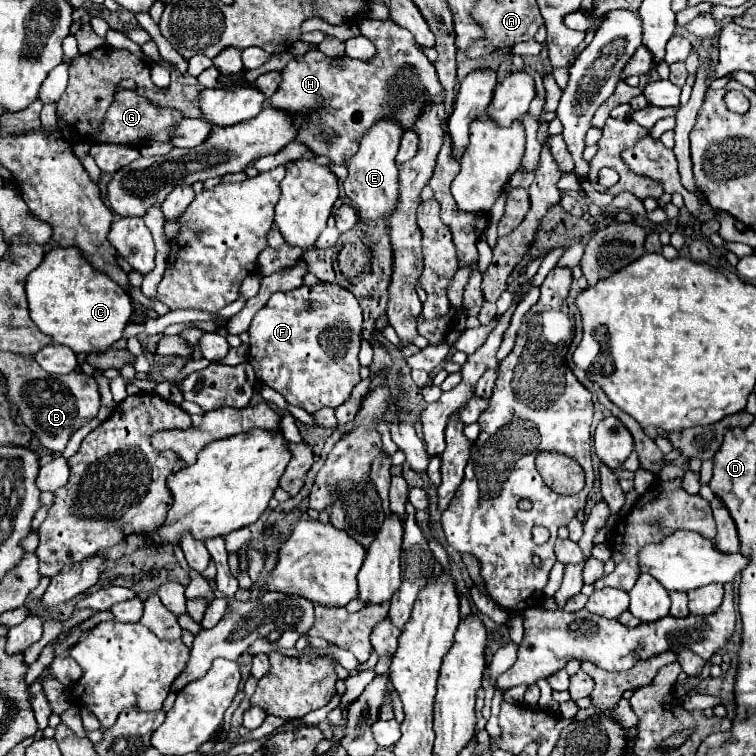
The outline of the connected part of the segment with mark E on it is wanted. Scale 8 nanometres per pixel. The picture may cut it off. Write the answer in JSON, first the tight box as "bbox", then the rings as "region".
{"bbox":[344,120,404,218],"region":[[[376,120],[362,136],[358,152],[346,160],[348,178],[344,192],[356,206],[360,218],[388,218],[398,202],[398,166],[394,162],[404,130],[394,120]]]}

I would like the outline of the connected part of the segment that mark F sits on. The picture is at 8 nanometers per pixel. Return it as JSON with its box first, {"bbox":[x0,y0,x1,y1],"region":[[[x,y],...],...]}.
{"bbox":[248,282,362,414],"region":[[[328,282],[316,286],[300,286],[292,292],[276,292],[270,302],[260,310],[250,324],[250,352],[248,362],[252,364],[260,384],[280,392],[288,404],[304,408],[314,414],[320,408],[340,406],[360,382],[360,334],[362,334],[362,308],[358,300],[344,288]]]}

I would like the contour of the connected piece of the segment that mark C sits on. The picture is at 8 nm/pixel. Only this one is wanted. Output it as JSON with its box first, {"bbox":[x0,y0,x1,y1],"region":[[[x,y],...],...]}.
{"bbox":[26,246,132,352],"region":[[[74,246],[68,248],[52,248],[42,264],[28,274],[26,280],[26,298],[28,298],[28,312],[32,322],[40,328],[40,332],[52,336],[56,344],[70,346],[74,352],[104,352],[116,340],[120,340],[124,326],[132,314],[130,296],[104,272],[90,266],[90,262],[82,256],[82,252]]]}

